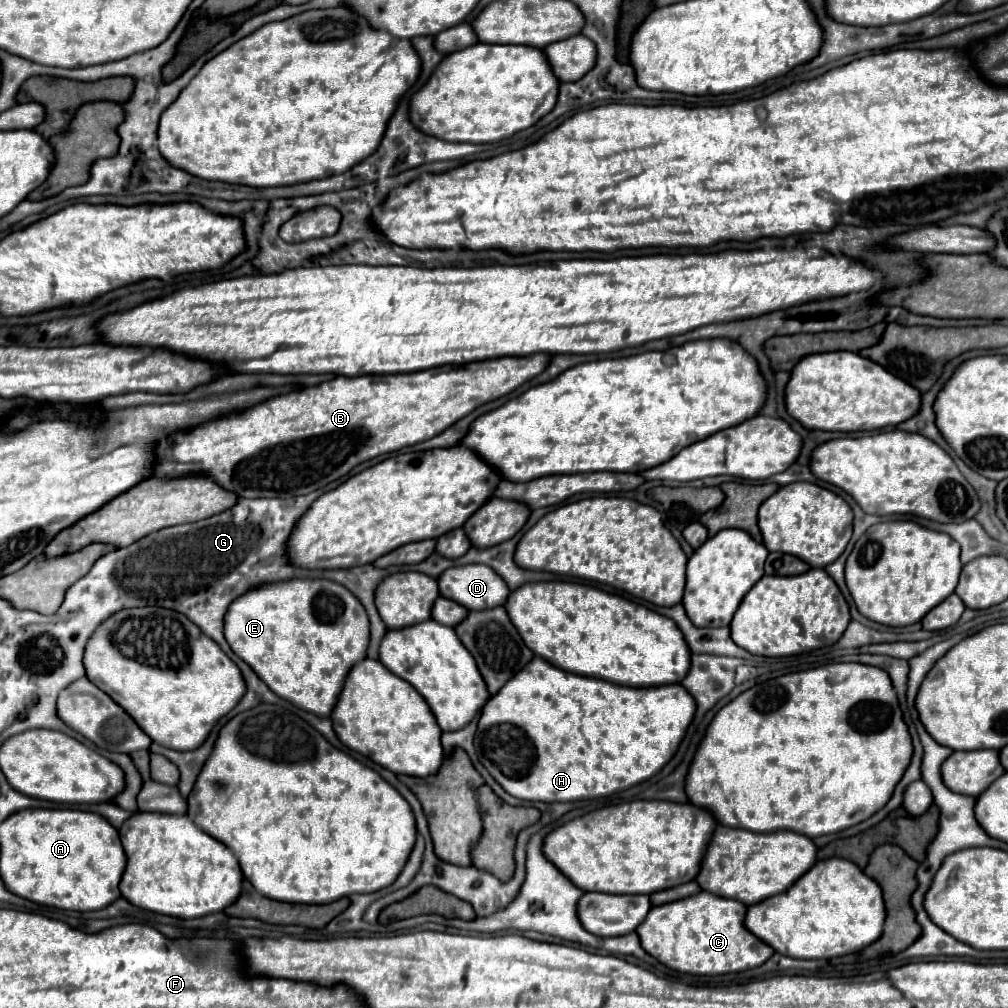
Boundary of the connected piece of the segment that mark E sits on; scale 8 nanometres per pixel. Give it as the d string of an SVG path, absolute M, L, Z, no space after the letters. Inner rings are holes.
M291 580L267 590L255 590L231 606L227 612L227 642L233 652L245 660L255 674L283 700L321 718L329 718L345 678L357 662L367 658L369 646L369 618L363 604L337 582L331 580Z

